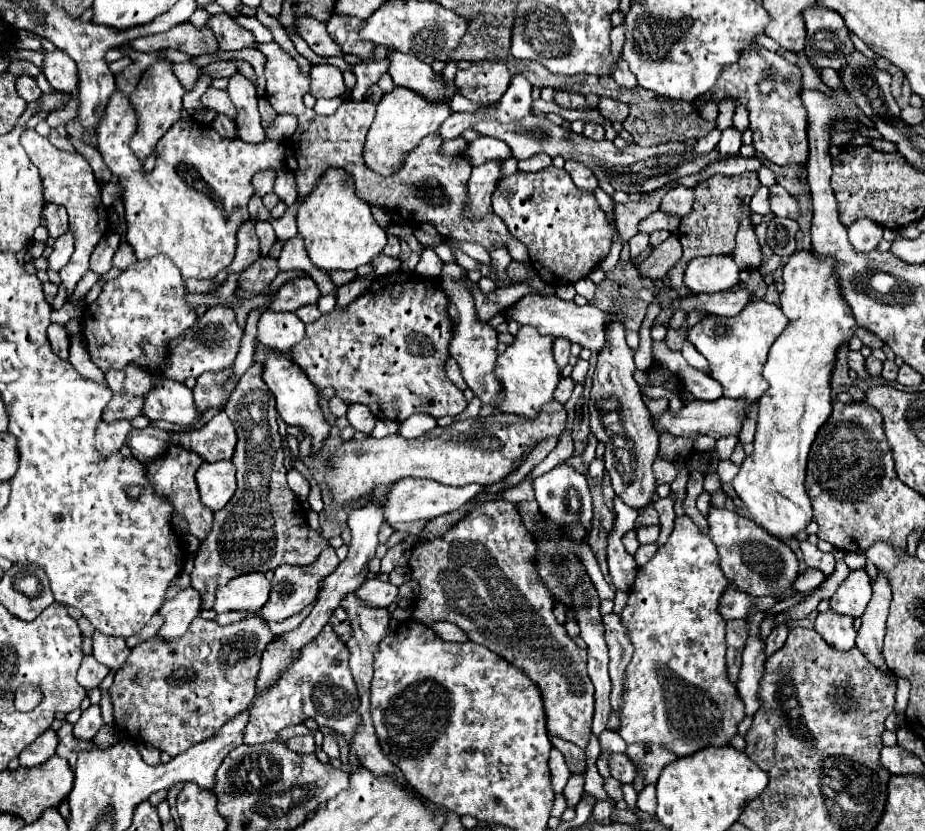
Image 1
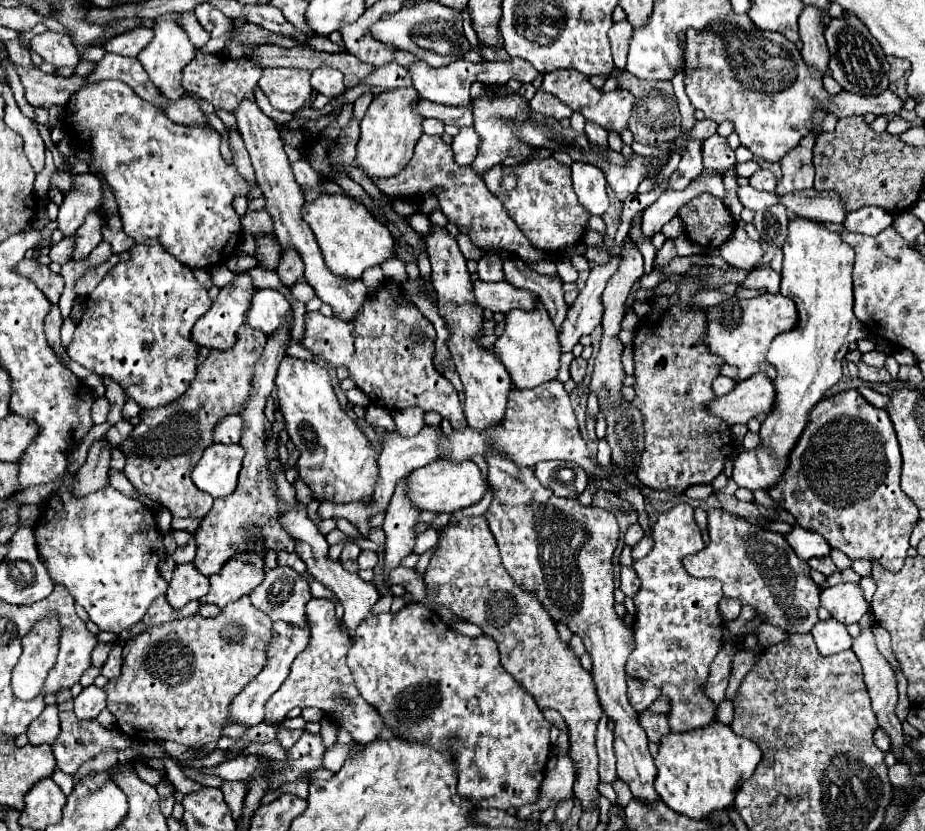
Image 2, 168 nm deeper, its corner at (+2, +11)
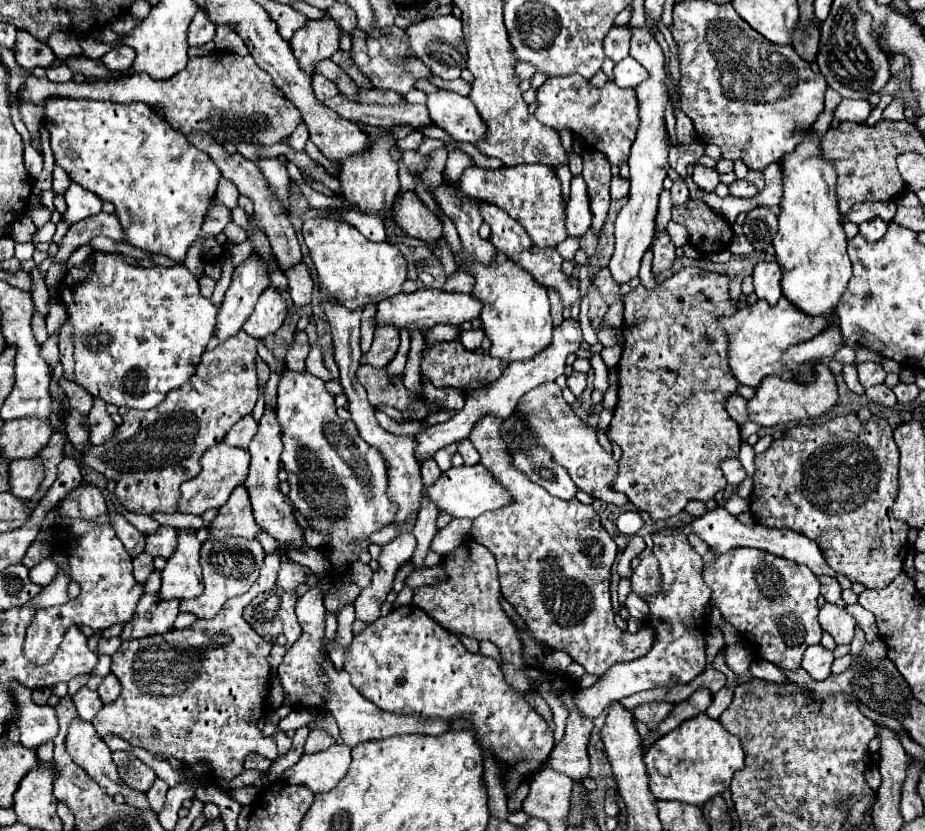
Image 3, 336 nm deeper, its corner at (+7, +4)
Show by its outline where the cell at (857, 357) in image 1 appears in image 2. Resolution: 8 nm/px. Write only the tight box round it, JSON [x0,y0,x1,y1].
[857,362,891,382]

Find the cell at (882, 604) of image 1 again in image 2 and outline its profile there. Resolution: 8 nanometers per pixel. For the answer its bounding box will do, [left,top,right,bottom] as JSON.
[853,628,907,752]

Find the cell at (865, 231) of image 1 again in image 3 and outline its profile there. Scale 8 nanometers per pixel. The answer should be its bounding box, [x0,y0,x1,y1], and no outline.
[860,219,888,241]

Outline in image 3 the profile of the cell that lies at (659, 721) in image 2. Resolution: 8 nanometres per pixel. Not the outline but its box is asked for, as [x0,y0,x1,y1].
[632,703,672,731]

